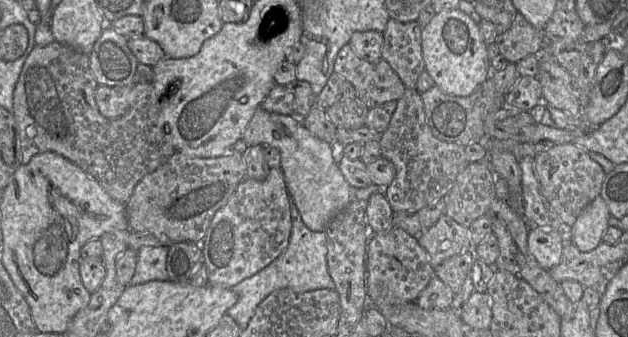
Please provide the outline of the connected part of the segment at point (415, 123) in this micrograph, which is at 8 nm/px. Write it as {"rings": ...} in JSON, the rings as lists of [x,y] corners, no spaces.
{"rings":[[[406,89],[397,100],[390,124],[381,135],[380,148],[381,157],[396,167],[395,178],[385,190],[394,212],[418,212],[444,198],[454,187],[458,175],[469,165],[464,146],[442,141],[433,135],[427,123],[421,94],[416,89]]]}

